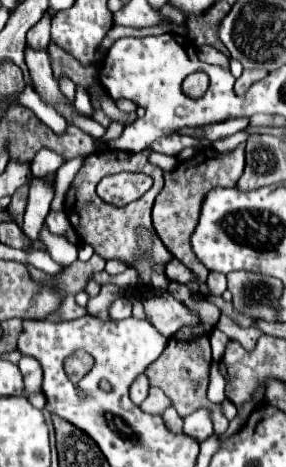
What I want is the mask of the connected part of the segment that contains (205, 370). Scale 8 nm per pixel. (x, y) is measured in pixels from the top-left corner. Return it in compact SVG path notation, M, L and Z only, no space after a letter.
M169 283L169 291L171 295L185 303L191 311L199 313L201 317L201 325L195 327L195 329L181 329L177 331L177 335L173 335L165 347L165 351L161 353L161 357L157 361L153 361L149 367L147 367L147 379L153 387L159 387L163 389L163 393L171 399L171 405L177 409L177 413L181 417L187 417L191 415L193 411L205 407L211 411L211 419L213 419L213 427L215 427L215 433L221 435L227 431L229 427L229 419L223 415L223 407L221 405L213 405L207 401L205 397L205 387L209 383L209 365L211 365L211 347L209 347L209 333L211 329L217 325L219 321L219 309L211 303L211 301L193 301L193 293L185 287L185 285L179 285L179 283Z

